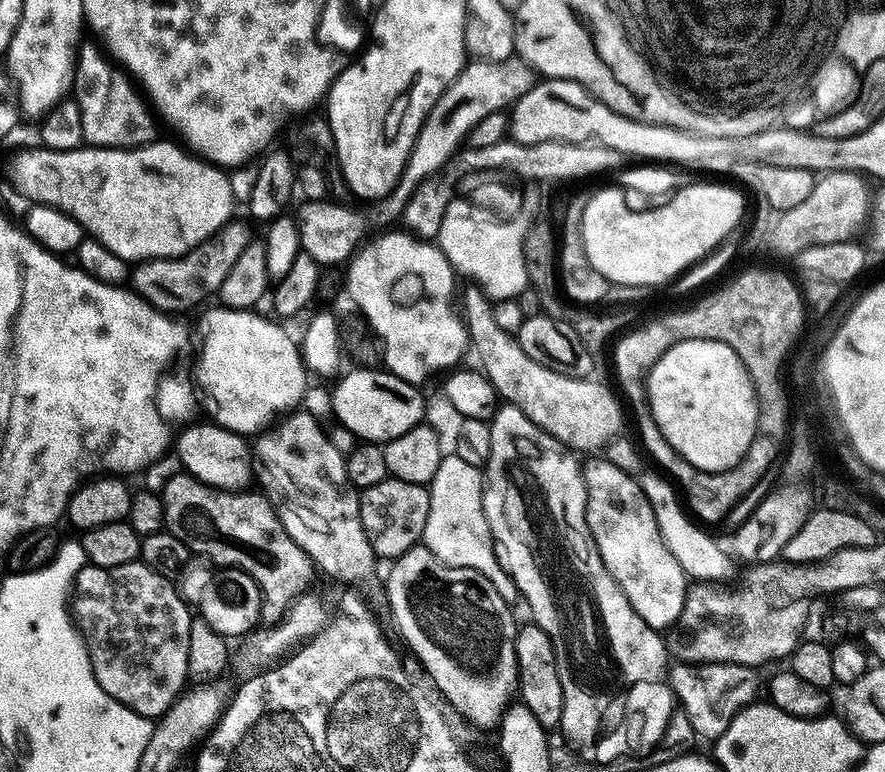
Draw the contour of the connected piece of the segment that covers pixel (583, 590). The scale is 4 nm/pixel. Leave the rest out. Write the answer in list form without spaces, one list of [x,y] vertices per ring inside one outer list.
[[[510,403],[497,408],[488,429],[490,454],[484,477],[484,513],[490,526],[492,545],[502,570],[506,570],[515,582],[517,593],[528,599],[531,619],[546,630],[554,646],[564,699],[559,731],[576,753],[580,748],[580,688],[592,690],[594,684],[604,684],[606,690],[616,690],[618,682],[630,684],[648,680],[650,674],[660,674],[662,664],[670,664],[670,653],[665,637],[632,609],[626,594],[618,582],[614,582],[610,570],[606,570],[602,554],[598,554],[598,546],[584,517],[588,499],[584,469],[577,453],[546,434]]]

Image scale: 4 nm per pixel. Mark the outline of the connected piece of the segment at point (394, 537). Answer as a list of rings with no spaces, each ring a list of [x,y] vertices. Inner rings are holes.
[[[385,478],[382,482],[378,482],[378,486],[370,486],[360,492],[360,517],[362,518],[364,533],[370,542],[370,546],[376,551],[377,557],[380,558],[384,558],[384,556],[395,558],[402,555],[406,550],[417,547],[424,535],[426,518],[429,514],[430,494],[428,488],[423,484]]]

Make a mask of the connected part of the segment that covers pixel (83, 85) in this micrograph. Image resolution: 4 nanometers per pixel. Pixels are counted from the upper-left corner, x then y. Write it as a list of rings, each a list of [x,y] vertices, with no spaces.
[[[84,42],[78,49],[74,85],[74,99],[82,114],[85,141],[93,148],[138,148],[153,143],[152,120],[154,121],[154,118],[145,101],[141,99],[138,92],[136,94],[132,90],[133,83],[113,67],[101,49],[95,43],[93,44]]]

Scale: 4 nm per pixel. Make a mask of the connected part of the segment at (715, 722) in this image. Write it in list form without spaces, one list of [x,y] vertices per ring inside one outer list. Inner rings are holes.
[[[676,662],[671,665],[668,683],[677,701],[682,702],[682,710],[687,713],[694,726],[697,737],[705,736],[709,742],[719,740],[720,735],[730,726],[730,722],[743,708],[757,703],[762,680],[755,667],[746,664],[685,664]]]

